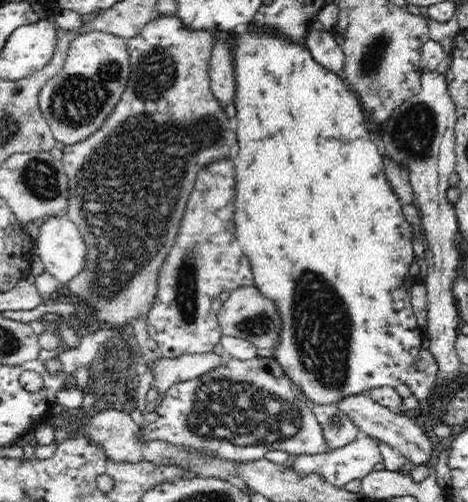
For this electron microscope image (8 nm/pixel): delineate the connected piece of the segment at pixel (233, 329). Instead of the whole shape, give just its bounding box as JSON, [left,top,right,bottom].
[217,284,283,351]

